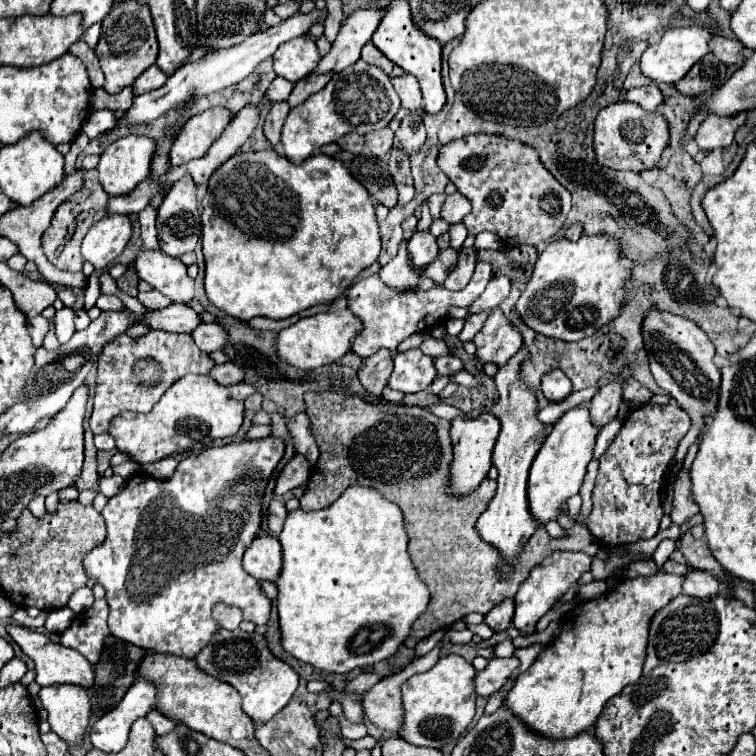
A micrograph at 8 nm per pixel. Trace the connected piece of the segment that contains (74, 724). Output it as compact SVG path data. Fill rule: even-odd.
M78 684L44 686L38 692L42 706L48 712L52 732L68 744L80 744L90 720L90 700L86 688Z

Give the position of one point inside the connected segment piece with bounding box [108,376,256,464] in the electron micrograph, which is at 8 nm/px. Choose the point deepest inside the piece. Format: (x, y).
(195, 411)

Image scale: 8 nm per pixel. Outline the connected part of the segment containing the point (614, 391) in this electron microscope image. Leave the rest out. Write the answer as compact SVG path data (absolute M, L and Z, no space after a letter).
M610 382L608 386L602 386L590 400L592 424L600 430L608 422L612 422L612 418L616 418L616 414L618 414L620 402L622 402L622 386L620 384Z

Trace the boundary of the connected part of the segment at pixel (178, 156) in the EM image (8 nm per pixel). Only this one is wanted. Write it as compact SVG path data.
M210 108L202 114L192 116L176 134L176 140L170 148L170 166L186 164L194 158L200 158L206 154L210 144L220 138L228 122L232 120L232 112L226 108Z

